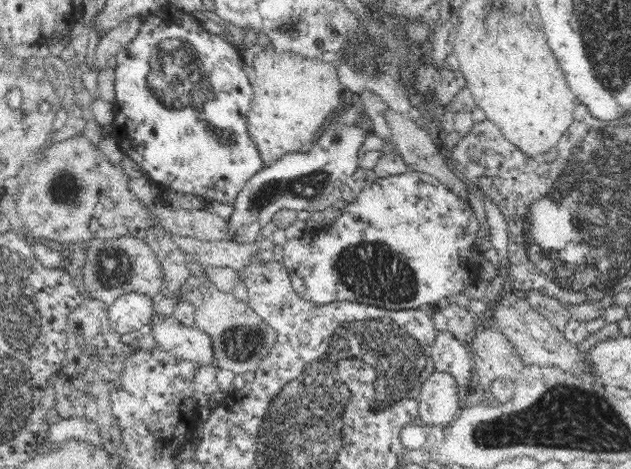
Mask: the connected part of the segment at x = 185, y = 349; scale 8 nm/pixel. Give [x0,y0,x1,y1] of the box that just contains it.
[151,310,215,365]

